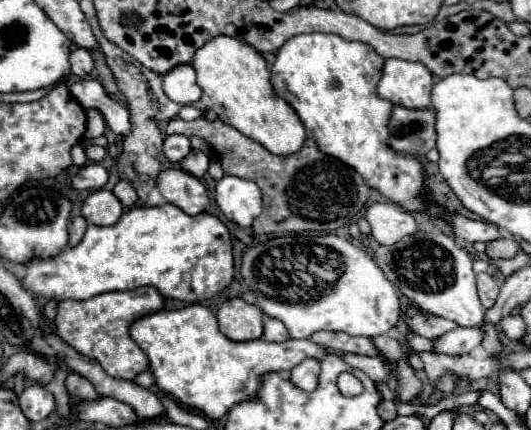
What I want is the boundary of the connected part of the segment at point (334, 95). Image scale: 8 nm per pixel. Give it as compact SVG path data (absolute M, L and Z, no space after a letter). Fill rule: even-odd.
M302 33L288 39L276 55L270 69L274 91L286 99L312 131L322 153L340 159L356 169L368 187L410 213L424 213L432 219L448 223L456 237L474 241L492 241L502 237L500 229L482 219L468 219L456 211L448 211L432 201L426 189L422 161L408 153L398 153L388 145L388 121L392 103L378 97L376 83L382 75L384 59L366 43L346 41L332 33Z

